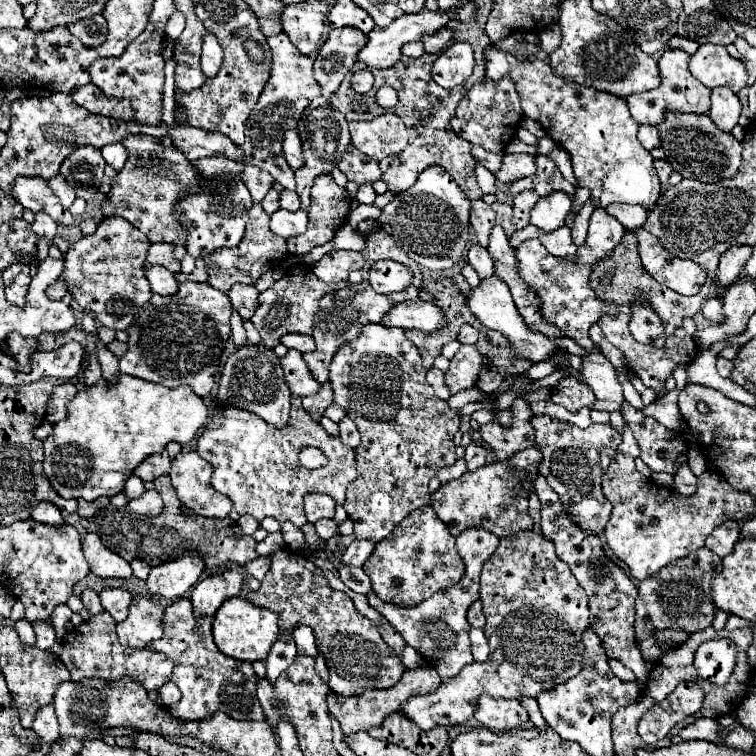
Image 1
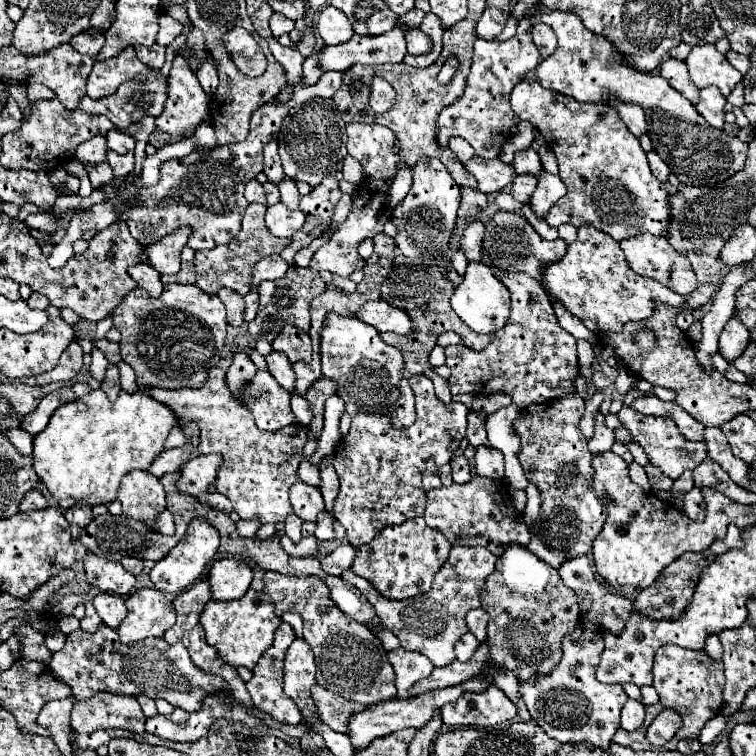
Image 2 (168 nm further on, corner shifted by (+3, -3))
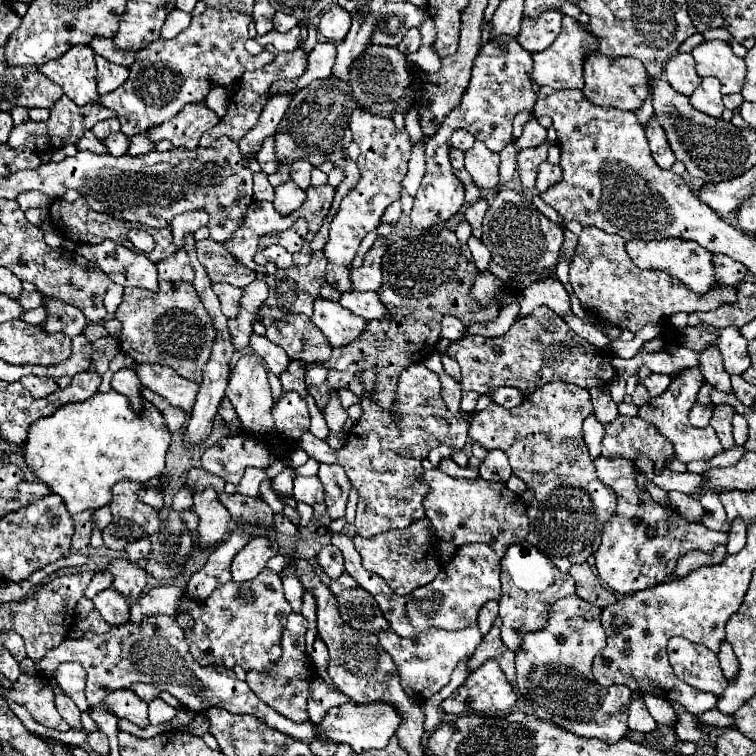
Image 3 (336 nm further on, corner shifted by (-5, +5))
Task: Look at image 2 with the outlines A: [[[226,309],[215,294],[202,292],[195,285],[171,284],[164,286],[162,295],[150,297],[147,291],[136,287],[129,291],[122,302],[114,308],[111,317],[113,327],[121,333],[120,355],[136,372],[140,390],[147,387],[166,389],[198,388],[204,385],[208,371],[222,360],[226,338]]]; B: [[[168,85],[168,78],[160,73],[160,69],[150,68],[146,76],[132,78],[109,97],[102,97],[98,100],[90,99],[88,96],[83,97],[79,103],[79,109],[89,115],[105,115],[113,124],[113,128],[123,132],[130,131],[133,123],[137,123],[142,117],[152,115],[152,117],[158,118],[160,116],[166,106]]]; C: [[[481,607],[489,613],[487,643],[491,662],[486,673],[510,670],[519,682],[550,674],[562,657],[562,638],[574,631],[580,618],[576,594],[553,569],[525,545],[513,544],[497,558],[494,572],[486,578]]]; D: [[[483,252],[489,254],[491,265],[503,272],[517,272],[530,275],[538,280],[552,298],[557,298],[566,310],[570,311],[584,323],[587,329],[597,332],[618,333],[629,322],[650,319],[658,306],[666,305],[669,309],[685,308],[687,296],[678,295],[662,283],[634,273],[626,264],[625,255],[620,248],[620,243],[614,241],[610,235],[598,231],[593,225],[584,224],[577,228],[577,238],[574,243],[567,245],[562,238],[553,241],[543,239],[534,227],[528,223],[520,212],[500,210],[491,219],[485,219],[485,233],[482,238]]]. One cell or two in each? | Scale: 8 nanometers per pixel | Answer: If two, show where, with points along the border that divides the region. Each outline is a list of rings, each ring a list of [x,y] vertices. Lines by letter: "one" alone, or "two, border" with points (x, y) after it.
A: one
B: one
C: one
D: two, border (567, 245), (561, 257), (541, 271), (541, 284)

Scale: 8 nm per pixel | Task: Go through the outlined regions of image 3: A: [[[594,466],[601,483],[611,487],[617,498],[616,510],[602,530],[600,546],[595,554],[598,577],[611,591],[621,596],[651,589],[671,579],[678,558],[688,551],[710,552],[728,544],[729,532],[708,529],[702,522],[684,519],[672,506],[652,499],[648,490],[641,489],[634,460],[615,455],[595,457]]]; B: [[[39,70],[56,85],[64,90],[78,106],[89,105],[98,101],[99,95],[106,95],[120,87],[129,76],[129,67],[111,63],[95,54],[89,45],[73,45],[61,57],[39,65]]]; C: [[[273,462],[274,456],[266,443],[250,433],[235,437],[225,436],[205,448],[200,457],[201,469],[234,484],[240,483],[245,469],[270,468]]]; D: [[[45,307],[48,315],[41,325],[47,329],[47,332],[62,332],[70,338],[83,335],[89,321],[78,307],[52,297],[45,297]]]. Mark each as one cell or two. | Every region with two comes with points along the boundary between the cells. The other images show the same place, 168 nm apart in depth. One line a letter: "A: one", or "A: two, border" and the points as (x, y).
A: one
B: two, border (95, 54), (93, 58), (94, 81), (99, 94)
C: one
D: one

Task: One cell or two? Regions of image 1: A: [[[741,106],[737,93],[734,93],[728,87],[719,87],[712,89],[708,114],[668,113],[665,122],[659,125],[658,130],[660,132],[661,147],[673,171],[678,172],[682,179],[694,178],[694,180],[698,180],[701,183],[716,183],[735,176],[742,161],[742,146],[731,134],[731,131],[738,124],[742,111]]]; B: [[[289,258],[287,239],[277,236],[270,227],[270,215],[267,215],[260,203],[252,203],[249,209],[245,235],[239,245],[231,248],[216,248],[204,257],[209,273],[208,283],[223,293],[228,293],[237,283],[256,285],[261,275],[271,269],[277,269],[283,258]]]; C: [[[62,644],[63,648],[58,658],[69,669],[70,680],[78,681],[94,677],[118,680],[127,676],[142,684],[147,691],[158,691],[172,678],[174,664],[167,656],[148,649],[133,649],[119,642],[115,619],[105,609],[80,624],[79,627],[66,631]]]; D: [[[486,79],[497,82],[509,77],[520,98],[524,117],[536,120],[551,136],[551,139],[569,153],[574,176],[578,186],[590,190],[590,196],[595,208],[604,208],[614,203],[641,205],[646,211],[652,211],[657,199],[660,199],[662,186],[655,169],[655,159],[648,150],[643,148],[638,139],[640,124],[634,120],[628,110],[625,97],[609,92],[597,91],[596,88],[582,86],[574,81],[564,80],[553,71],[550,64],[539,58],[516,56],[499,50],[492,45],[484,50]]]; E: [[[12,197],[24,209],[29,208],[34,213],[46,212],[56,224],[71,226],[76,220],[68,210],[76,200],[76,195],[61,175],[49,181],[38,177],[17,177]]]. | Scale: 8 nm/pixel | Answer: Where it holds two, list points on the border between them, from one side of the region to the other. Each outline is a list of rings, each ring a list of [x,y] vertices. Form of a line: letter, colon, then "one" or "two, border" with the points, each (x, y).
A: two, border (708, 114), (710, 119), (722, 131), (730, 133)
B: one
C: one
D: one
E: two, border (48, 181), (47, 184), (51, 191), (67, 209)

